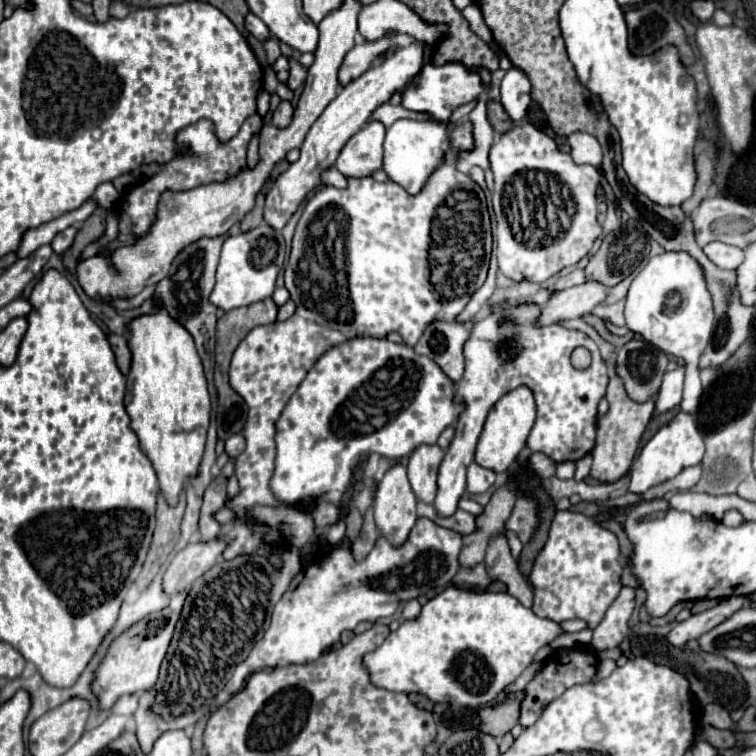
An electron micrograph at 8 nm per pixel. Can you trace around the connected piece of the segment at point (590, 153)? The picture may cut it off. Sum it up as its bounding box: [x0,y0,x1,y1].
[567,132,601,166]

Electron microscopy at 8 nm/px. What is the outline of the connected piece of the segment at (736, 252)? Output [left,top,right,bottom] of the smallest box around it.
[703,242,743,270]

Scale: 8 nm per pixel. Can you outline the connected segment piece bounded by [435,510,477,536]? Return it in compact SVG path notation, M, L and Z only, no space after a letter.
M457 510L451 518L437 518L435 524L443 526L443 528L449 528L449 530L453 530L453 532L459 532L461 536L471 534L471 532L477 530L475 516L469 514L469 512L463 512L463 510Z

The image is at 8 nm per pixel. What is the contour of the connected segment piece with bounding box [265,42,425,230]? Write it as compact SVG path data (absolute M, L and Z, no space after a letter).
M413 42L405 48L395 48L393 52L389 52L385 56L383 62L371 66L367 72L363 72L363 76L351 80L351 84L347 84L339 90L337 98L325 108L325 112L311 126L311 130L301 146L299 160L293 162L289 166L289 170L285 170L275 180L271 190L267 192L265 222L269 226L273 226L275 230L281 230L287 224L287 220L293 216L293 212L299 208L299 204L305 200L309 190L313 190L315 186L321 184L321 172L335 164L335 158L339 156L343 144L347 144L347 140L355 132L359 132L359 128L365 126L365 122L371 118L375 108L389 102L393 94L401 92L407 84L411 84L411 80L423 68L423 46L425 46L423 42Z

